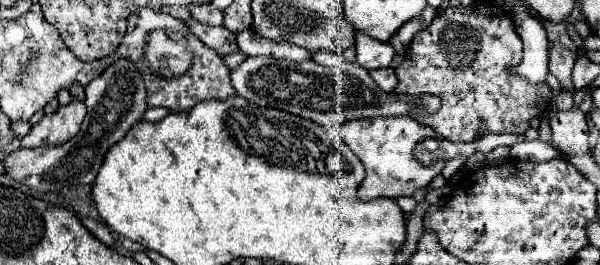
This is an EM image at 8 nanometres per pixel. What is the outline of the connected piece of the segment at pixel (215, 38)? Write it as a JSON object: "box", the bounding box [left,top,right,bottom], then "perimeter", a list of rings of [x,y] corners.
{"box":[186,20,238,56],"perimeter":[[[190,20],[186,22],[186,26],[192,30],[192,34],[196,34],[206,46],[210,46],[212,50],[218,50],[218,54],[226,56],[232,52],[238,52],[238,44],[236,44],[236,36],[226,30],[226,28],[210,28],[198,20]]]}

